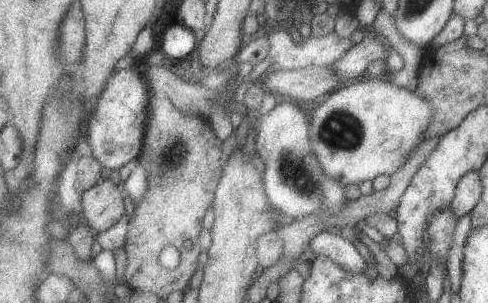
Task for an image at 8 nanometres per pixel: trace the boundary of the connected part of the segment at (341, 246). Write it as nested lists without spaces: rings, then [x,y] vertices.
[[[336,230],[322,231],[315,234],[310,241],[309,247],[318,256],[330,257],[334,262],[342,266],[347,271],[361,273],[366,270],[366,260],[353,242],[338,234]]]

